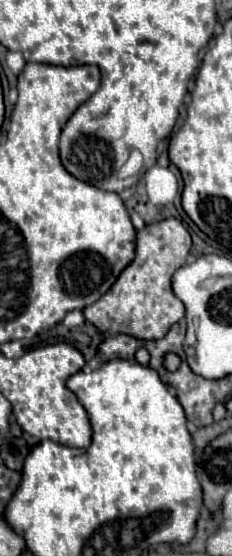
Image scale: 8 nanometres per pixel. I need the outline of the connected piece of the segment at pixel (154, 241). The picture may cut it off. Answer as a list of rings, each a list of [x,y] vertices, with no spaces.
[[[167,218],[139,230],[135,260],[121,272],[115,286],[111,286],[103,298],[83,310],[87,322],[105,334],[123,332],[141,340],[163,338],[167,330],[185,316],[183,302],[171,290],[171,276],[185,264],[189,250],[191,236],[175,218]]]

